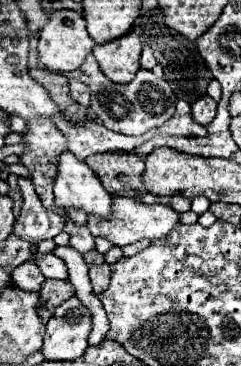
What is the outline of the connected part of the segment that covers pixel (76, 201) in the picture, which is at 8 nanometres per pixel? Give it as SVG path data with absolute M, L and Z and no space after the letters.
M66 150L56 162L56 182L54 182L56 206L62 208L82 208L86 214L108 218L112 212L112 194L104 190L96 174L86 162L78 160Z

